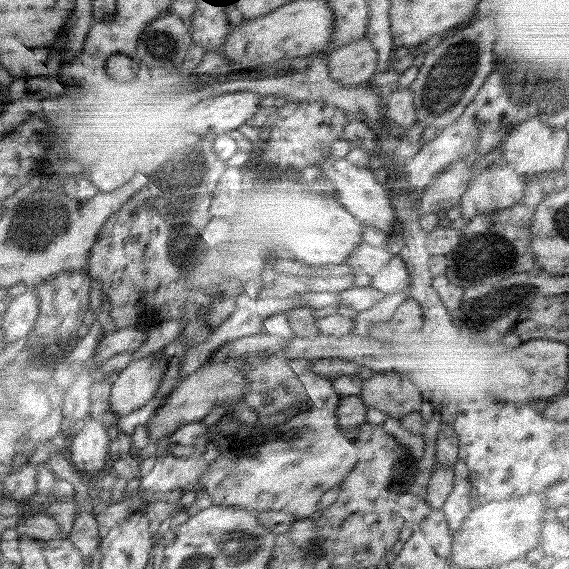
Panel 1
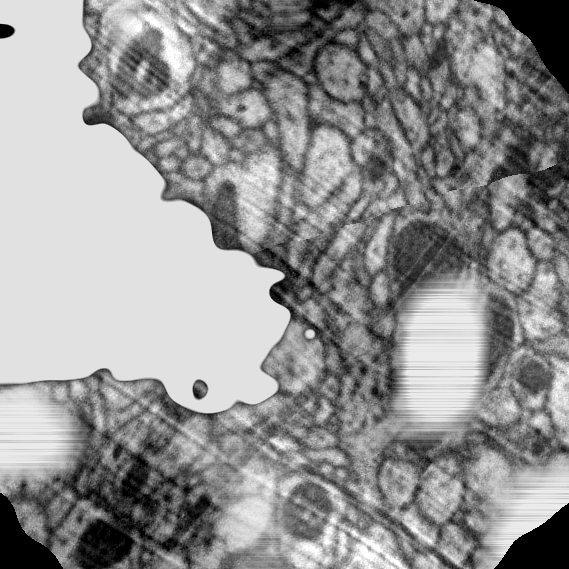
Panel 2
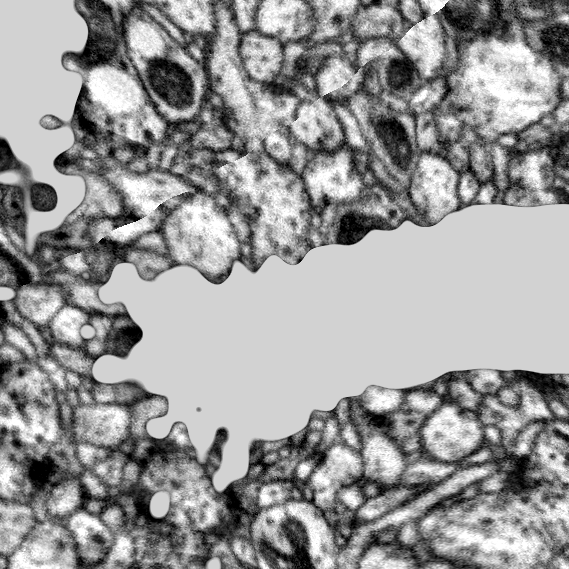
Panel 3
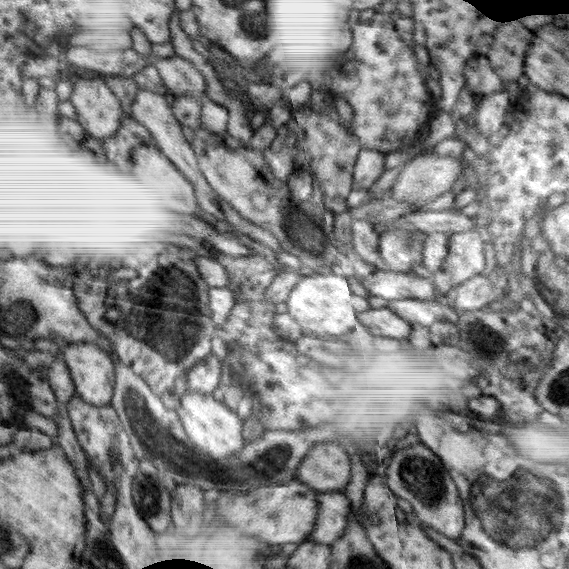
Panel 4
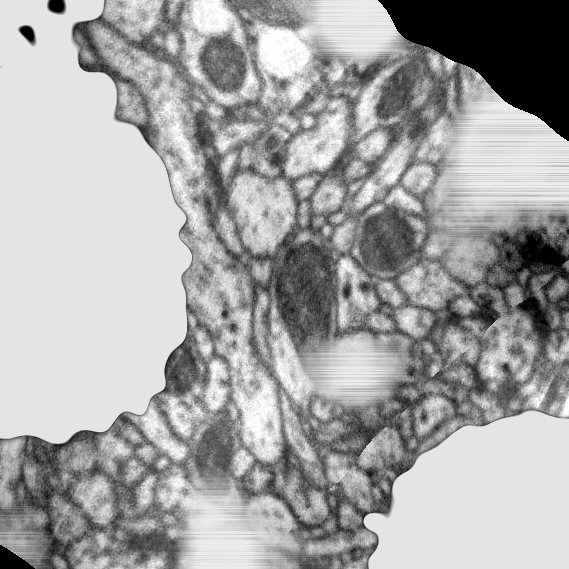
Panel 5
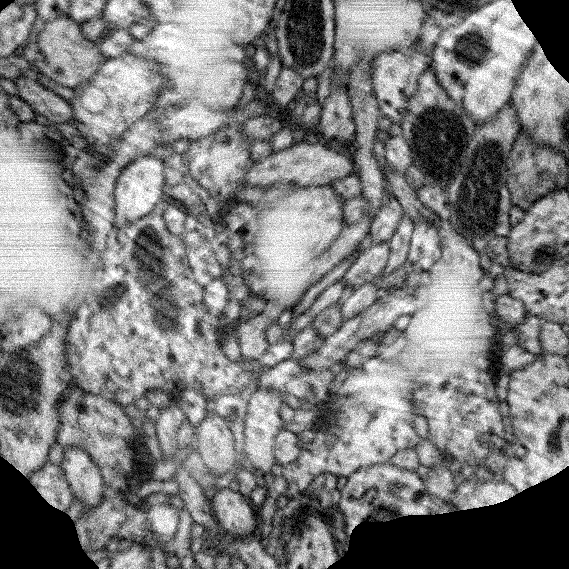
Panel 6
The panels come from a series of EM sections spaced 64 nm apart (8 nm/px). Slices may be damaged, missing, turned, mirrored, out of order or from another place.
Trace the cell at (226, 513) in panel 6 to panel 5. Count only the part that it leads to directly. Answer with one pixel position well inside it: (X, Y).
(275, 526)

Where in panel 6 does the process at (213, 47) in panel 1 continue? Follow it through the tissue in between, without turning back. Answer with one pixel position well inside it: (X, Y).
(45, 102)

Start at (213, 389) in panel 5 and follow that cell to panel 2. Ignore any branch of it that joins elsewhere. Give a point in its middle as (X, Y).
(376, 247)

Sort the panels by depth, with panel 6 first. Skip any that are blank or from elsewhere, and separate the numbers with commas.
6, 1, 4, 2, 3, 5

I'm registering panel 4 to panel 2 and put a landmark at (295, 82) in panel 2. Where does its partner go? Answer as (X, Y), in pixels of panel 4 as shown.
(139, 101)

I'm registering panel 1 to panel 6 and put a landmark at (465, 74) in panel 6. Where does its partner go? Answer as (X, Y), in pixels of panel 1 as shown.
(549, 234)

